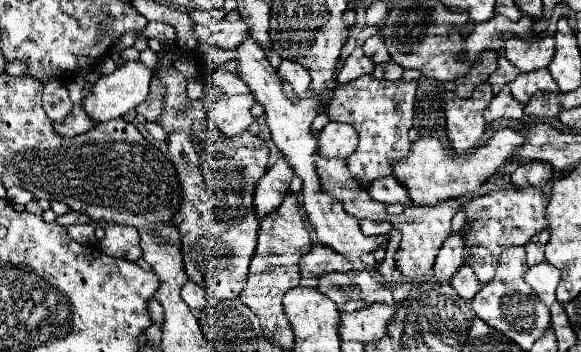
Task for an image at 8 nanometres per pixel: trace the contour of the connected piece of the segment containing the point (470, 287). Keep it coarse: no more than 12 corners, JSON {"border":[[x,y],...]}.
{"border":[[469,265],[457,269],[451,285],[465,301],[481,289]]}

